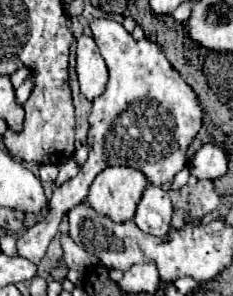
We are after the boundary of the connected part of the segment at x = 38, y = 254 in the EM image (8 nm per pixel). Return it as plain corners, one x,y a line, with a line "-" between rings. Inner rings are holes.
98,18
90,24
90,28
110,70
110,80
106,92
92,102
88,130
90,154
86,164
72,180
54,190
46,218
40,220
36,226
28,228
24,236
20,236
16,242
18,254
34,264
44,258
50,240
58,232
62,216
70,208
86,200
92,180
106,166
130,166
142,170
142,174
152,186
172,182
174,174
186,166
188,146
192,144
194,136
202,126
204,112
198,96
172,68
170,60
162,50
162,44
152,42
150,38
134,40
120,22
110,18

